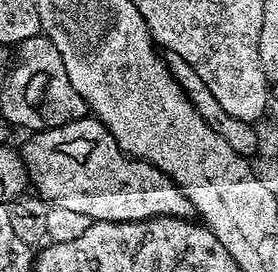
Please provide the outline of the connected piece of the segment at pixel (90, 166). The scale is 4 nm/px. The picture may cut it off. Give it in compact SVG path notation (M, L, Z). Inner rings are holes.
M92 116L84 118L74 118L73 121L56 126L50 130L38 130L32 135L33 138L26 144L23 149L23 157L25 159L25 166L29 169L30 183L35 187L36 193L44 198L46 202L58 206L59 208L71 208L75 212L83 212L83 216L87 216L94 222L137 222L143 218L188 218L194 217L195 211L191 200L187 200L187 196L183 191L176 186L171 179L168 178L159 168L155 168L150 162L146 162L140 158L134 158L125 153L119 148L117 141L111 136L111 132L104 124L98 122Z

